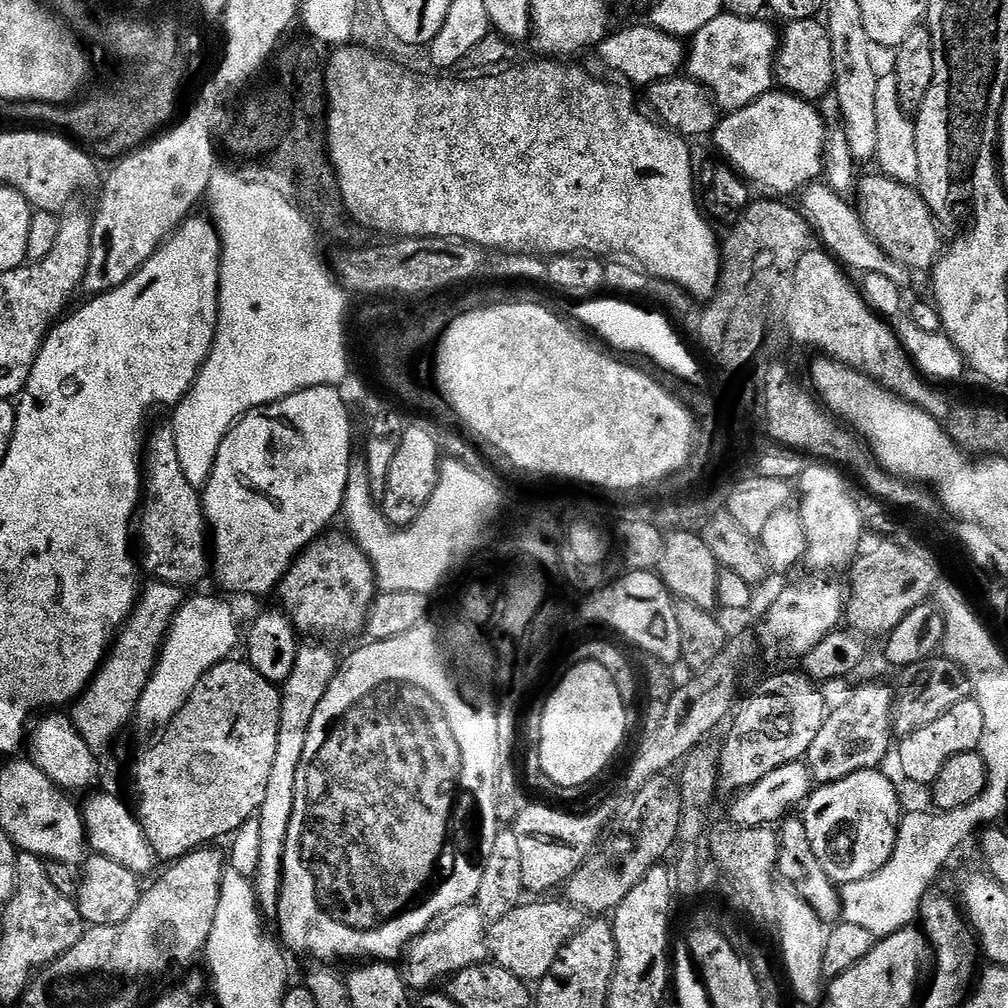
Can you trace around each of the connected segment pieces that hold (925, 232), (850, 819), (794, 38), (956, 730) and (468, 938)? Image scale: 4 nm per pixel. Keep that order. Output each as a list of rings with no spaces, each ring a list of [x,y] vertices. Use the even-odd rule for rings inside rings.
[[[883,174],[868,177],[861,175],[858,180],[860,196],[859,214],[864,228],[874,243],[910,270],[931,269],[942,255],[940,228],[923,195],[913,185],[894,181]]]
[[[867,768],[833,784],[819,785],[802,805],[804,811],[802,819],[810,846],[818,862],[821,863],[822,870],[836,886],[870,878],[870,874],[882,870],[882,866],[890,862],[890,854],[894,854],[902,809],[900,809],[900,796],[896,793],[891,778],[883,776],[882,773],[883,771]]]
[[[812,17],[789,21],[785,28],[785,32],[781,33],[781,43],[777,49],[774,73],[777,83],[785,91],[801,96],[804,100],[823,101],[833,91],[836,83],[832,43],[827,27],[817,17]]]
[[[974,698],[963,700],[962,702],[958,702],[958,706],[950,706],[950,710],[946,710],[946,714],[942,714],[942,718],[934,718],[934,722],[922,726],[918,730],[914,730],[914,734],[905,736],[899,741],[900,772],[912,784],[930,786],[938,778],[938,774],[942,774],[942,766],[946,766],[946,762],[950,762],[950,758],[954,758],[958,754],[977,751],[981,742],[982,706],[978,706],[978,702]]]
[[[475,903],[466,904],[463,908],[455,908],[453,912],[448,913],[435,926],[423,932],[421,936],[416,937],[406,949],[408,956],[408,972],[406,968],[406,980],[413,989],[421,990],[431,989],[431,984],[443,981],[445,978],[452,977],[456,972],[460,972],[466,967],[472,967],[475,964],[485,963],[490,956],[490,928],[486,923],[486,917]]]

